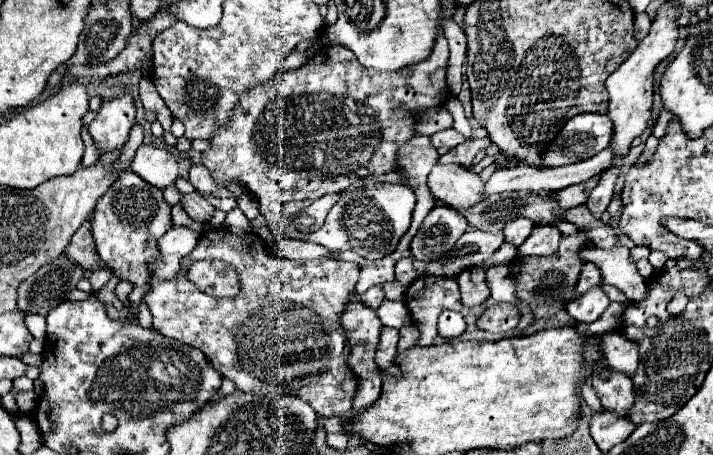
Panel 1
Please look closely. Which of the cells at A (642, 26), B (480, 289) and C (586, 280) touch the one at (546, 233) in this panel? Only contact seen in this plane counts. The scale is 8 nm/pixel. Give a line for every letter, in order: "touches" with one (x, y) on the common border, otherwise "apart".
A: apart
B: apart
C: apart

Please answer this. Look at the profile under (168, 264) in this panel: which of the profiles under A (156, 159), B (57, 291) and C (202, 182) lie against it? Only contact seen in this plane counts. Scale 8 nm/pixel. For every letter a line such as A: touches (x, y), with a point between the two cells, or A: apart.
A: apart
B: apart
C: apart

